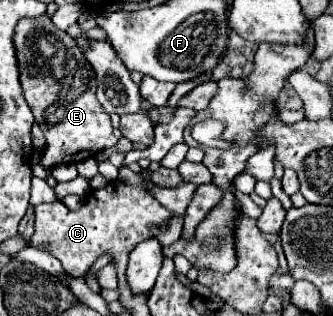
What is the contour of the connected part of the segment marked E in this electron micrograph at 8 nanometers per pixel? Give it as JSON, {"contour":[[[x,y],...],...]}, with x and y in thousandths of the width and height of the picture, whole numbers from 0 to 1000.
{"contour":[[[135,51],[81,57],[51,76],[51,184],[63,222],[63,272],[105,380],[135,424],[135,475],[123,519],[159,532],[171,519],[237,519],[291,494],[303,475],[345,462],[333,373],[285,310],[291,259],[273,203],[243,177],[219,120],[165,89]]]}

